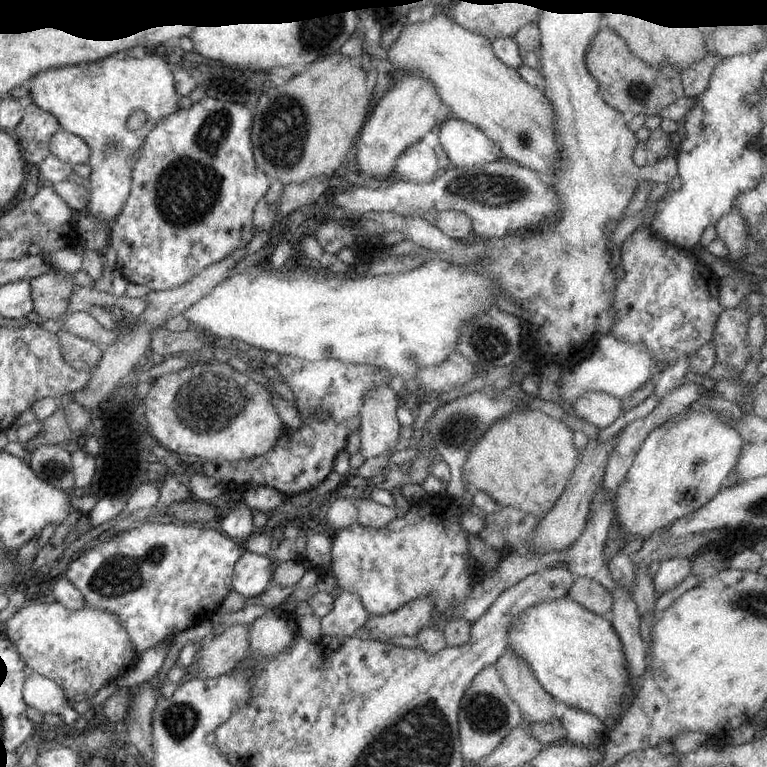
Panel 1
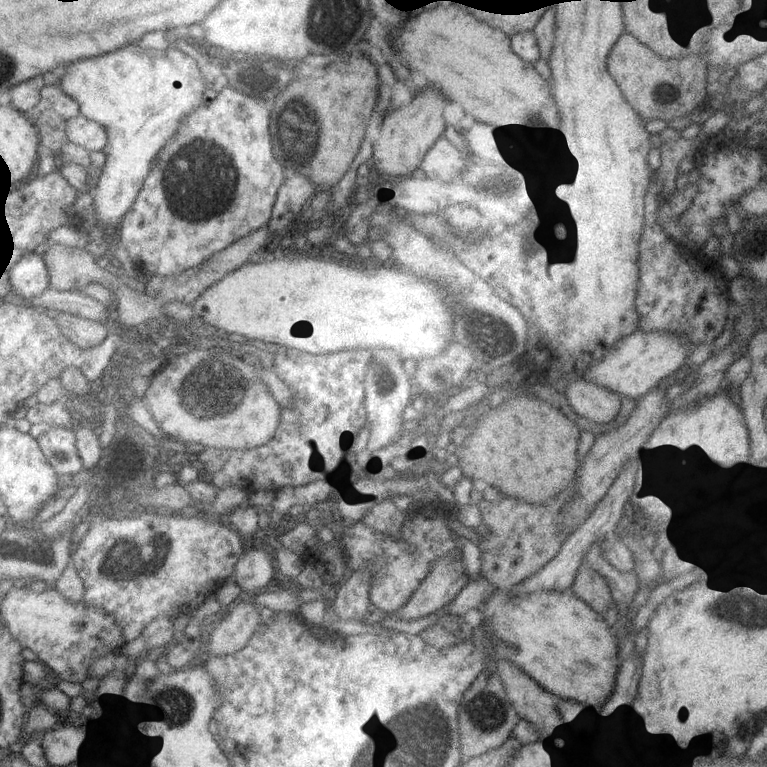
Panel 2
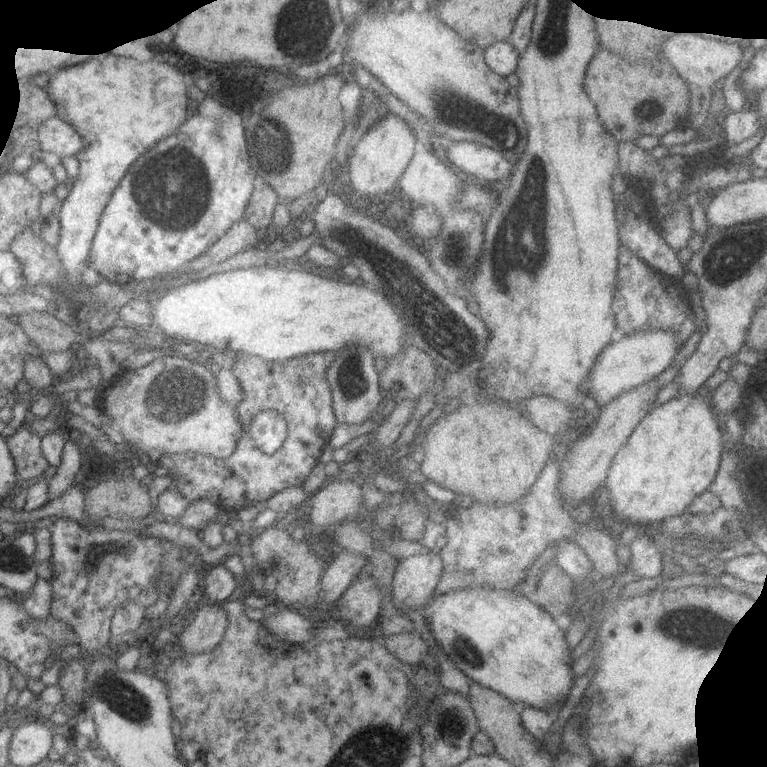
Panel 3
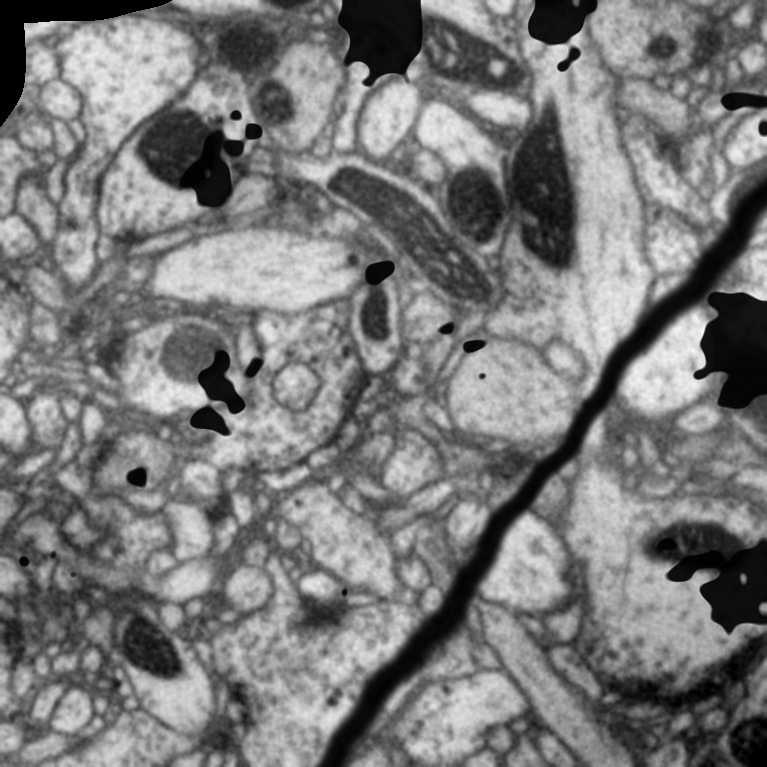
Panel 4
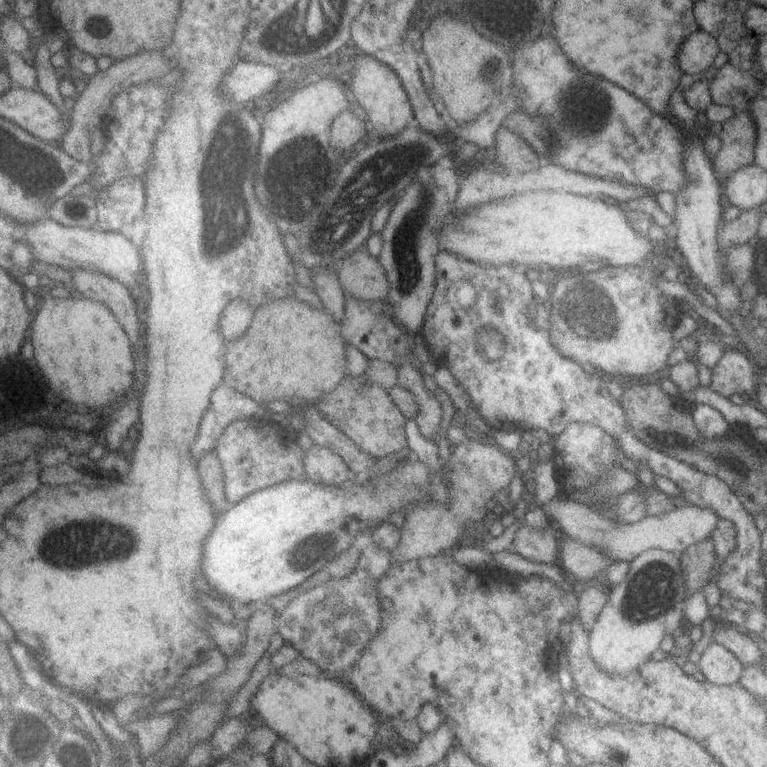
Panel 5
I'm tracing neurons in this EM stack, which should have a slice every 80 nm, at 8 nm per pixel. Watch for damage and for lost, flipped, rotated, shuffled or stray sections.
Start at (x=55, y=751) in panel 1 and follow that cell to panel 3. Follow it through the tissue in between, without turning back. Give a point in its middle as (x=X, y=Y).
(x=31, y=745)

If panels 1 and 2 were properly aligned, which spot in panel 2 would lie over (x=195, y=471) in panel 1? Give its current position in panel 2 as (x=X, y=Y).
(x=201, y=460)

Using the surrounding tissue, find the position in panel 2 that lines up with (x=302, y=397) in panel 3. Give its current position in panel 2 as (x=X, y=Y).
(x=333, y=389)

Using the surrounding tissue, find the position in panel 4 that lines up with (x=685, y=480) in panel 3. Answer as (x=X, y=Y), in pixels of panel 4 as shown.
(x=683, y=387)

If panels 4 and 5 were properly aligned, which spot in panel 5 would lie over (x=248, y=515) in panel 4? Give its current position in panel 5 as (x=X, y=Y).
(x=540, y=473)

